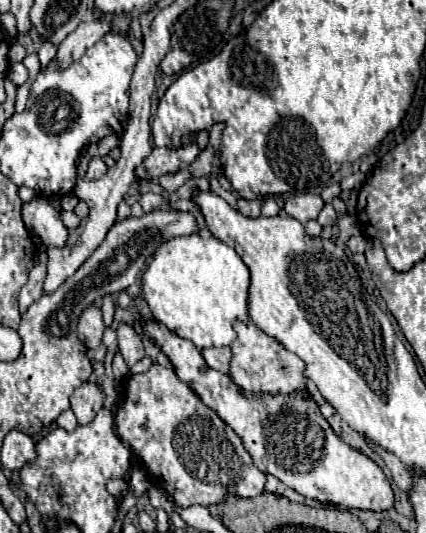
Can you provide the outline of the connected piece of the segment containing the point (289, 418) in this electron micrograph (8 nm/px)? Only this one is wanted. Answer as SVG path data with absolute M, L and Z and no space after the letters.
M145 323L145 333L171 359L177 377L241 437L253 463L263 473L275 475L303 497L331 503L341 509L387 511L393 507L393 491L385 473L367 455L351 449L333 433L309 393L245 395L229 375L207 367L191 341L177 337L161 323Z

